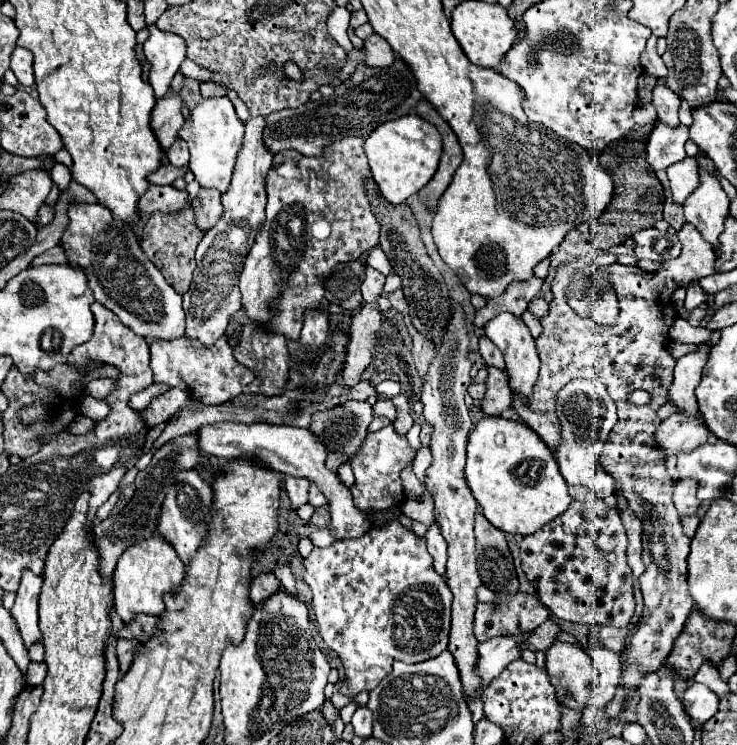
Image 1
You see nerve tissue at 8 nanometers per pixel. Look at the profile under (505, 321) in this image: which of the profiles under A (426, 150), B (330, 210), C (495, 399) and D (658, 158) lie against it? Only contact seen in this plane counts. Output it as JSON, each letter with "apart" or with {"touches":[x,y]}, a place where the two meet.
{"A":"apart","B":"apart","C":{"touches":[508,381]},"D":"apart"}

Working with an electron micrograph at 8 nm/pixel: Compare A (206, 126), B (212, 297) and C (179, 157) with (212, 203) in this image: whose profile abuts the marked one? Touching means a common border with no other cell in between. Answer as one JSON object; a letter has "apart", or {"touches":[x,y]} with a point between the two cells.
{"A":{"touches":[214,188]},"B":{"touches":[220,215]},"C":"apart"}

